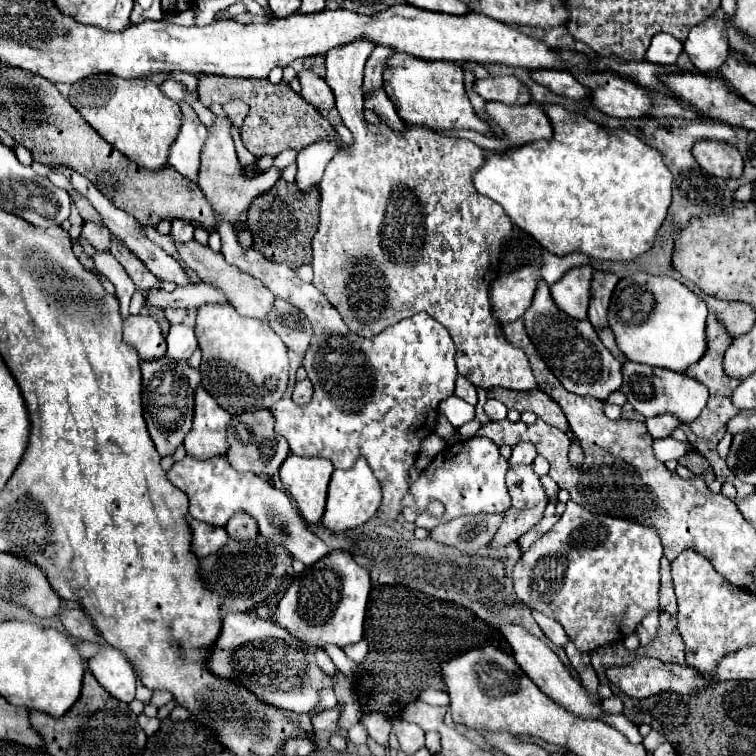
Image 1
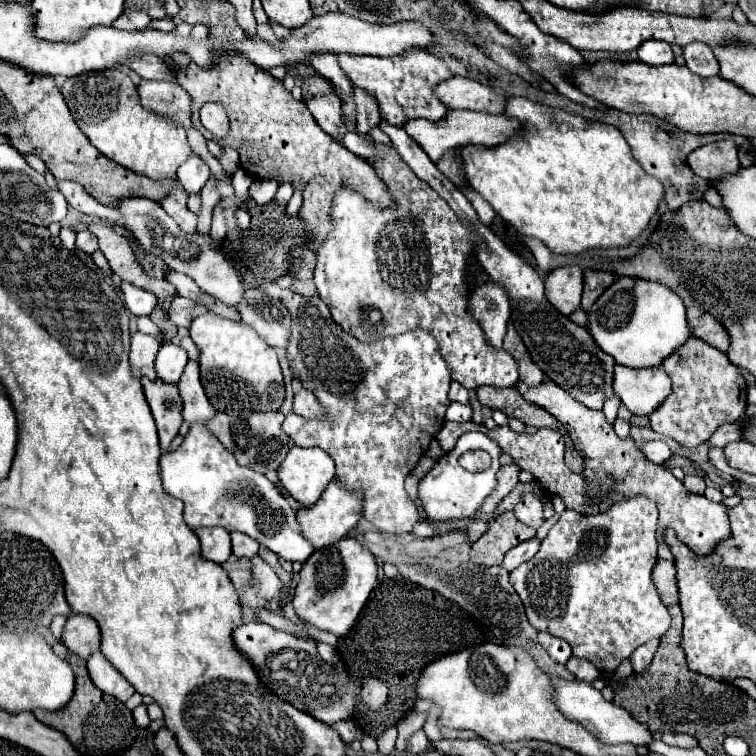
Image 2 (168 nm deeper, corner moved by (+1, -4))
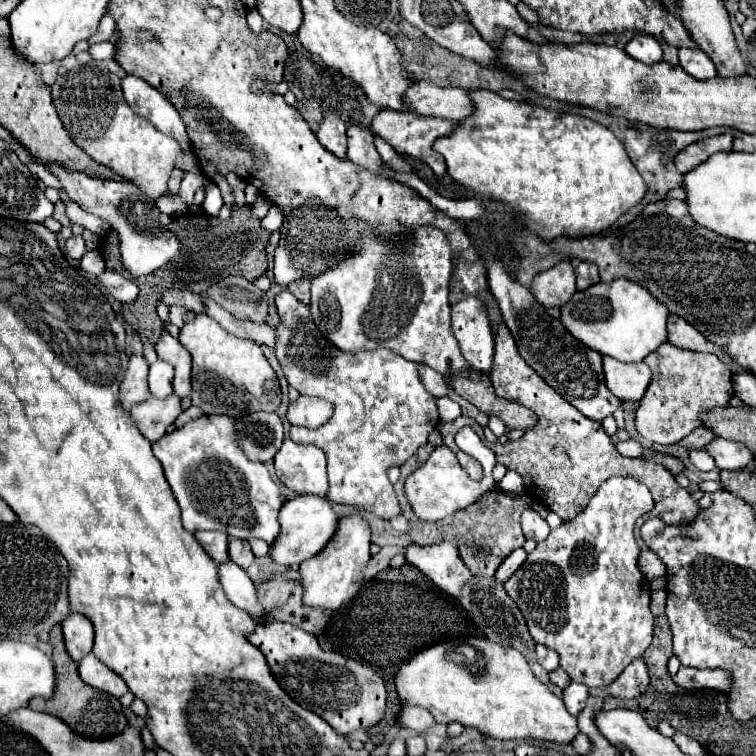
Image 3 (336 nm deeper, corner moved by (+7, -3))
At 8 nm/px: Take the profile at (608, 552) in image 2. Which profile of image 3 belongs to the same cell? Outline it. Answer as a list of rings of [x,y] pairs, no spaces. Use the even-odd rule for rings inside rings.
[[[611,477],[591,497],[583,513],[561,523],[549,537],[537,543],[525,563],[505,583],[507,595],[521,609],[535,643],[557,651],[563,671],[587,687],[609,685],[621,671],[643,655],[653,637],[653,615],[649,611],[649,581],[639,569],[639,545],[635,541],[635,521],[653,509],[651,491],[637,479]]]

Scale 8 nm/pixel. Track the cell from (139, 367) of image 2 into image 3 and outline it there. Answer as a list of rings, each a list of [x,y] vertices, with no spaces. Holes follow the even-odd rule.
[[[131,355],[129,357],[129,367],[125,371],[121,389],[119,389],[119,403],[125,411],[129,411],[133,405],[147,401],[149,399],[149,389],[147,389],[147,371],[149,365],[141,355]]]

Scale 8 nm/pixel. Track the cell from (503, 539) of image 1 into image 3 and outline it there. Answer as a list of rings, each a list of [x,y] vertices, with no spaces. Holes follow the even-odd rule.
[[[425,443],[407,463],[401,465],[401,477],[399,481],[395,483],[395,493],[399,497],[399,505],[401,505],[401,515],[405,515],[409,521],[411,521],[411,527],[409,527],[409,537],[413,543],[421,545],[421,547],[427,547],[427,545],[437,545],[441,541],[449,541],[449,537],[457,537],[457,549],[461,553],[461,559],[465,561],[465,565],[469,567],[469,571],[477,577],[493,577],[497,567],[503,563],[503,559],[523,547],[525,543],[525,537],[523,537],[523,531],[521,531],[521,525],[519,525],[519,519],[521,519],[521,513],[525,509],[529,509],[531,505],[531,499],[527,495],[519,495],[519,497],[511,497],[507,495],[505,491],[497,491],[497,493],[485,493],[485,501],[477,499],[471,507],[463,509],[463,511],[457,511],[455,515],[451,517],[445,517],[441,521],[435,521],[435,523],[429,523],[429,521],[421,521],[421,519],[415,519],[415,513],[411,511],[407,499],[405,499],[405,493],[403,493],[403,481],[419,467],[427,461],[427,457],[431,455],[433,451],[433,445],[431,443]]]

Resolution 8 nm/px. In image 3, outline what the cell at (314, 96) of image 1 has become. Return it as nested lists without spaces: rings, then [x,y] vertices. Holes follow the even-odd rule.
[[[331,113],[323,117],[319,131],[317,131],[317,139],[335,157],[345,157],[347,137],[345,137],[345,123],[339,119],[339,115]]]

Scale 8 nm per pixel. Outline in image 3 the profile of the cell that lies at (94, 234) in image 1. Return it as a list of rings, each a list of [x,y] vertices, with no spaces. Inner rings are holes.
[[[73,235],[71,239],[65,241],[65,253],[69,259],[81,259],[83,253],[85,253],[85,241],[81,235]]]

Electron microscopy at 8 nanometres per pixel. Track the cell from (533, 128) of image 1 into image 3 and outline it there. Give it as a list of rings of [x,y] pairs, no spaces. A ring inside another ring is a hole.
[[[381,109],[369,127],[375,135],[379,135],[381,139],[385,139],[397,153],[401,155],[409,155],[413,159],[423,161],[425,165],[429,165],[433,169],[435,175],[445,175],[445,161],[439,153],[433,151],[433,141],[441,135],[447,135],[455,129],[455,121],[447,121],[447,119],[437,119],[437,117],[419,117],[413,115],[409,111],[395,111],[395,109]]]

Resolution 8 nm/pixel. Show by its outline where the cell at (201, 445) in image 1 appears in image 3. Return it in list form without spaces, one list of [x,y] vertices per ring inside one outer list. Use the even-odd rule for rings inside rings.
[[[167,331],[161,333],[159,341],[155,343],[155,351],[159,359],[171,363],[175,367],[173,387],[179,397],[187,397],[191,393],[191,357],[189,351]]]

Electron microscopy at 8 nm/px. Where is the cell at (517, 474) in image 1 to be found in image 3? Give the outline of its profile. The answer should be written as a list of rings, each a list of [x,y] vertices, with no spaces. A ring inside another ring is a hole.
[[[527,509],[523,515],[521,515],[521,527],[523,527],[523,533],[527,539],[533,539],[533,541],[543,541],[547,535],[549,535],[549,525],[547,521],[543,521],[539,517],[537,511],[533,509]]]

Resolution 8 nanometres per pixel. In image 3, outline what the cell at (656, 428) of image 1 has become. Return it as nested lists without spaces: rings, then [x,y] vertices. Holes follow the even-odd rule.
[[[661,343],[657,351],[645,357],[645,363],[653,377],[645,397],[639,401],[639,409],[635,411],[635,425],[647,441],[661,445],[679,443],[693,429],[701,427],[699,413],[729,405],[729,397],[733,395],[731,371],[717,355],[677,349],[671,343]]]

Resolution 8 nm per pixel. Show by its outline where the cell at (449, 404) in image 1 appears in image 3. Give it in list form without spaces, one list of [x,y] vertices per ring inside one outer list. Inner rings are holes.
[[[437,397],[435,401],[439,407],[441,421],[455,421],[461,415],[461,407],[455,401],[451,401],[449,397]]]

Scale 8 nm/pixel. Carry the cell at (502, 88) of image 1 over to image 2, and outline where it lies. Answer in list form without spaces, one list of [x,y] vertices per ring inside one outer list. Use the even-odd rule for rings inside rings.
[[[453,76],[451,80],[441,82],[435,88],[435,94],[441,98],[441,102],[447,102],[449,108],[467,108],[489,114],[503,114],[507,102],[505,96],[499,96],[491,88],[461,76]]]

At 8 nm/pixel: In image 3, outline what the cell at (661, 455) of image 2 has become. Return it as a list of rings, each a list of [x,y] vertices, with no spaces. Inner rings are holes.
[[[629,439],[629,441],[615,441],[615,447],[625,457],[641,457],[641,453],[643,453],[643,445],[639,441],[633,441],[633,439]]]

